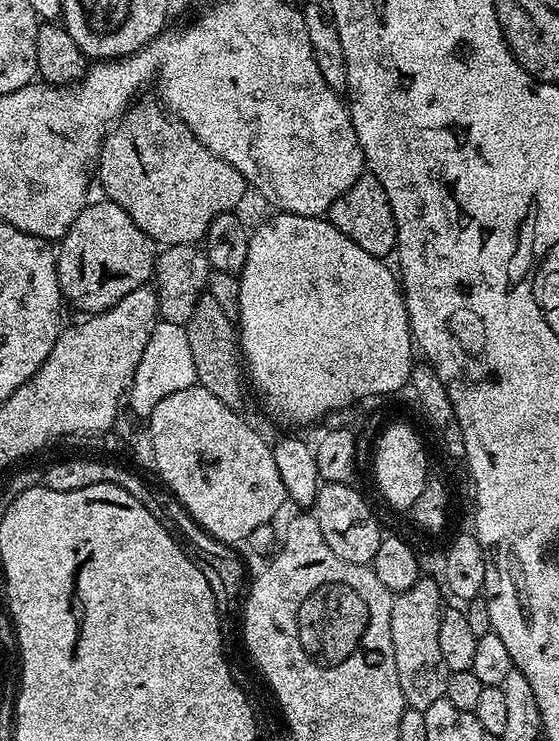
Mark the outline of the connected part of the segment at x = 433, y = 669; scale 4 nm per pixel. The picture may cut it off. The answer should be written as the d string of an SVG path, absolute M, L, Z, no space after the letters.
M421 578L410 590L393 599L390 614L390 638L394 642L394 662L398 666L398 682L402 686L404 703L424 713L434 702L445 699L449 671L442 664L442 650L438 650L438 626L442 615L442 588L427 578Z

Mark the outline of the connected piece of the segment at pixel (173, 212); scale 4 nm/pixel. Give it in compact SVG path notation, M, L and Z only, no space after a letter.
M137 99L116 121L100 146L98 169L103 195L122 206L122 210L126 210L126 214L130 214L136 225L157 245L196 244L205 239L210 222L214 222L218 214L239 209L246 192L244 179L230 162L206 150L187 126L165 111L155 99L144 99Z

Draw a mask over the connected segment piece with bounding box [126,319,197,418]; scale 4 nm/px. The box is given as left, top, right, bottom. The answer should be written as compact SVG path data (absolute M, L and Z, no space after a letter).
M157 319L150 334L150 342L146 342L146 351L142 353L142 362L138 362L138 370L126 393L127 407L128 404L132 407L134 415L147 418L151 416L154 406L166 398L166 394L174 394L174 390L186 390L196 383L193 355L190 354L185 325Z

